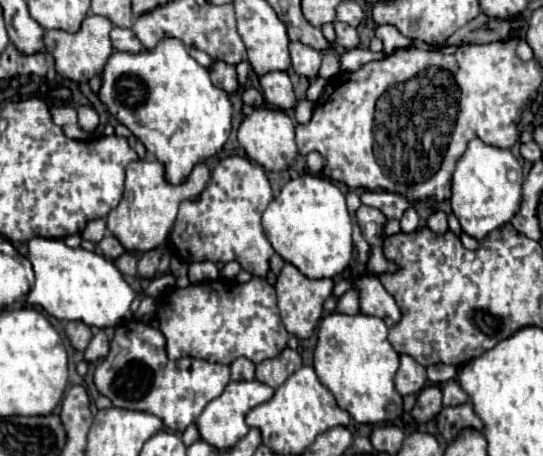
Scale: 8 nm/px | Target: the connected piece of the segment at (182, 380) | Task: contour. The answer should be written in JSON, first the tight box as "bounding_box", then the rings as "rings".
{"bounding_box":[95,320,229,434],"rings":[[[129,320],[115,328],[111,352],[95,370],[95,386],[113,406],[155,414],[177,434],[183,434],[183,430],[199,418],[203,408],[223,392],[229,380],[229,366],[225,364],[211,364],[197,358],[169,360],[165,336],[141,320]]]}

